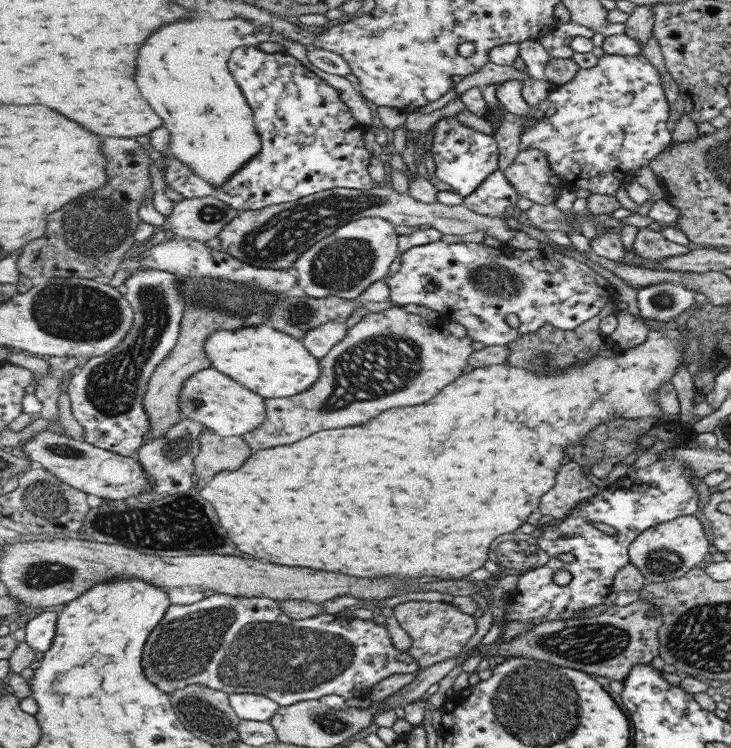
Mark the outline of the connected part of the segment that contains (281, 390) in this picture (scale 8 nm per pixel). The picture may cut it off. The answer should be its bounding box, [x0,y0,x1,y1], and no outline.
[206,324,322,399]

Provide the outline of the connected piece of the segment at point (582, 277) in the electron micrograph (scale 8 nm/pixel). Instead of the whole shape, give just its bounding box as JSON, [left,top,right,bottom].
[385,241,617,347]

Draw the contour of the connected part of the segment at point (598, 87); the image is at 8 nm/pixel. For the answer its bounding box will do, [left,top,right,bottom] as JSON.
[520,53,671,196]

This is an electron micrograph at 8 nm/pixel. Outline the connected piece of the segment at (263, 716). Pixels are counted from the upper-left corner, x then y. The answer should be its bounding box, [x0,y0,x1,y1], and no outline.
[230,694,281,721]

